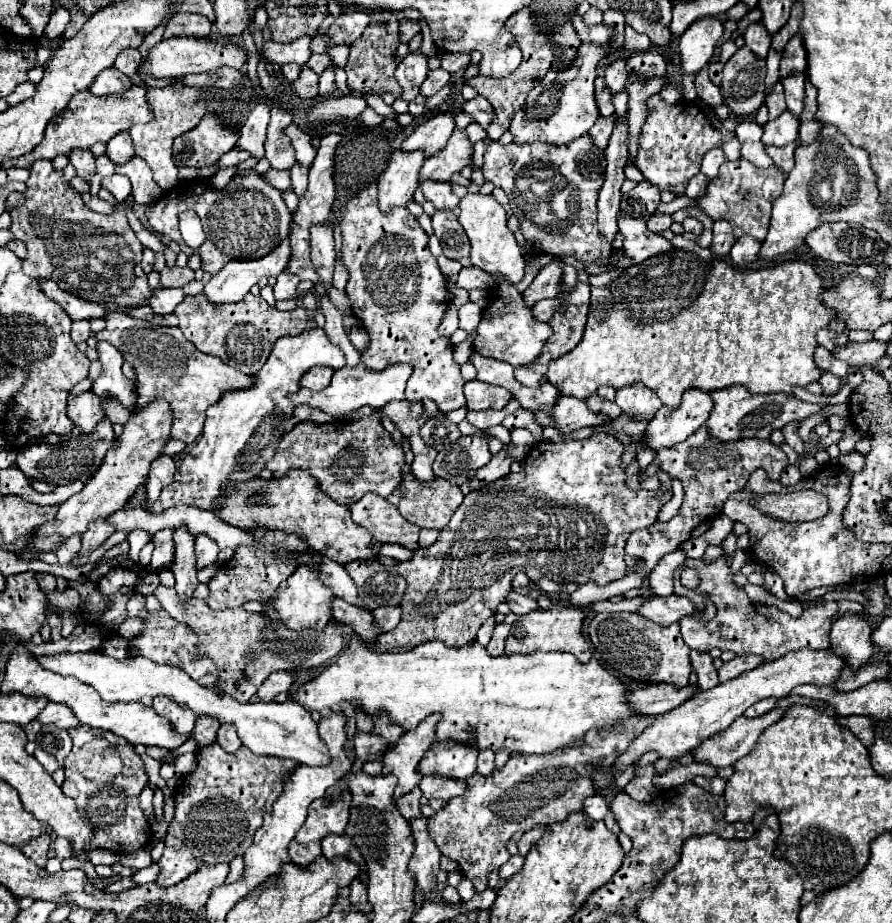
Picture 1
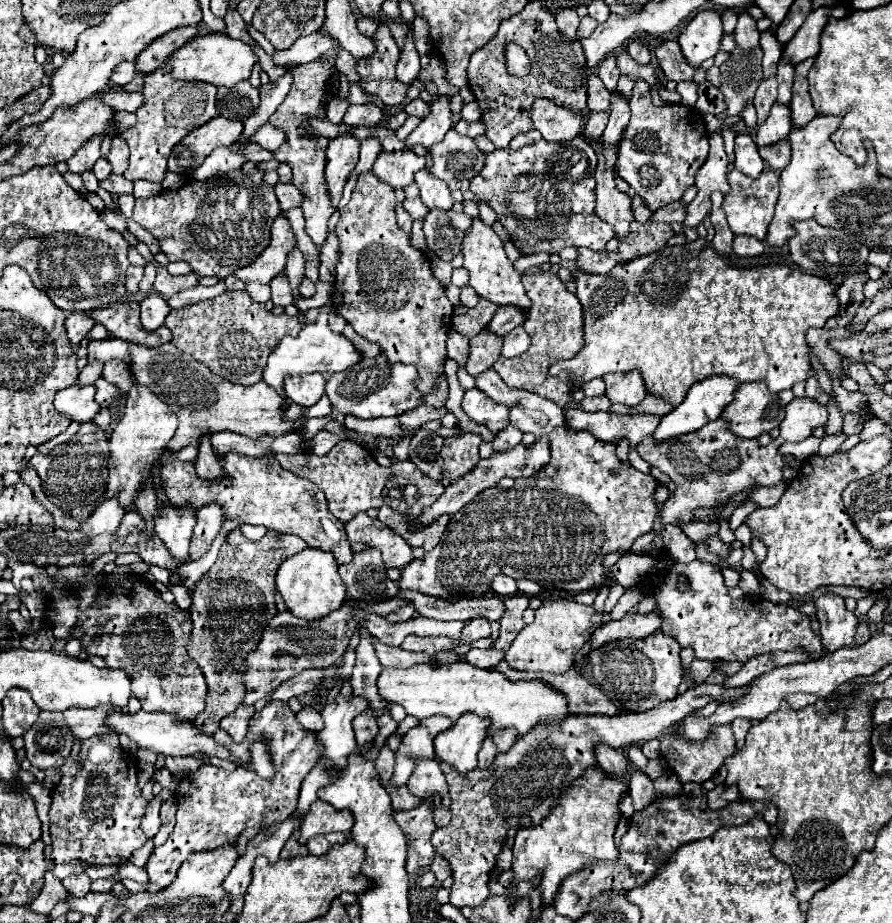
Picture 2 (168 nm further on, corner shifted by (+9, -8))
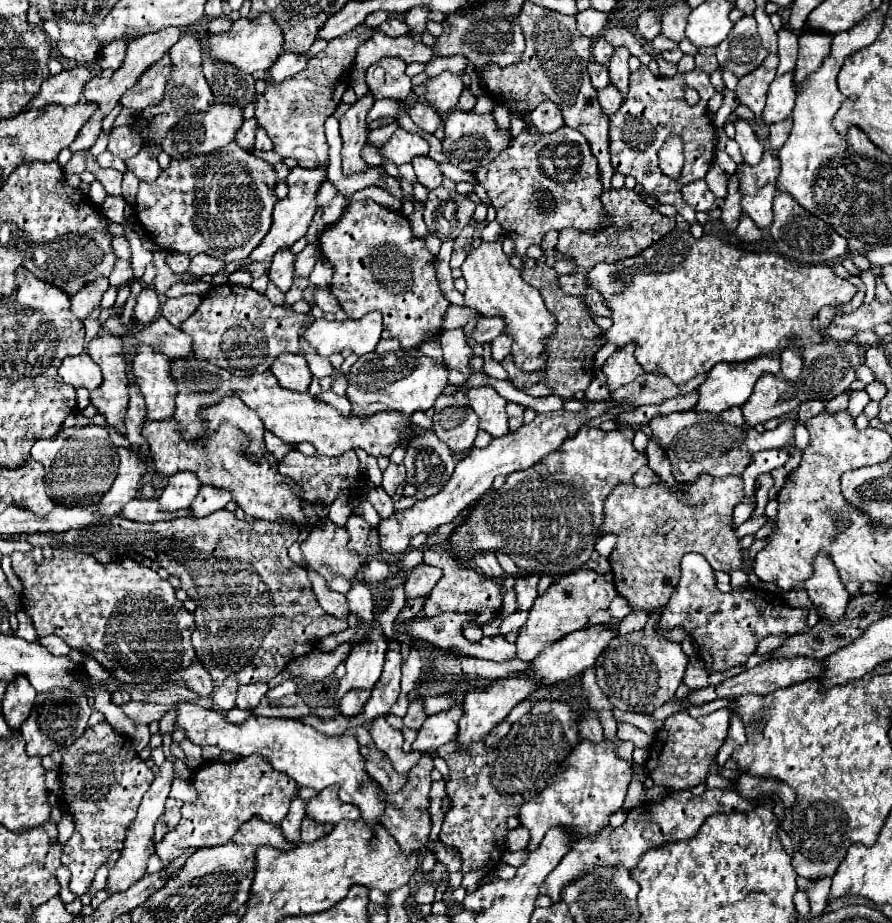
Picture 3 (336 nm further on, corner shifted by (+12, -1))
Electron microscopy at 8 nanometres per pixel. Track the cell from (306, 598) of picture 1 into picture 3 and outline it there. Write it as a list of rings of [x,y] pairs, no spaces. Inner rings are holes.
[[[330,519],[322,521],[320,525],[314,525],[308,533],[308,539],[300,545],[306,561],[310,567],[314,567],[322,577],[326,577],[328,585],[332,591],[338,593],[346,593],[350,589],[350,579],[358,573],[358,569],[362,567],[362,561],[358,557],[358,553],[348,549],[348,539],[350,535],[346,533],[344,527],[338,527],[336,523],[332,523]]]

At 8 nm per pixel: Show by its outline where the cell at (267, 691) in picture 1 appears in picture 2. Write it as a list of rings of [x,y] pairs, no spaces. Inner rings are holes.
[[[307,670],[307,672],[301,672],[285,682],[281,682],[271,694],[269,694],[269,700],[281,700],[281,702],[287,702],[289,698],[293,696],[299,696],[299,694],[305,694],[305,692],[311,692],[313,688],[317,688],[323,680],[323,670]]]

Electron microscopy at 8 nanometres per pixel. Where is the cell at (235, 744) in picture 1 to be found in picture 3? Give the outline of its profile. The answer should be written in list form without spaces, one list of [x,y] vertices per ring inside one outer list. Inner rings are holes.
[[[252,683],[242,686],[238,689],[238,699],[236,705],[240,709],[248,709],[250,705],[258,705],[260,699],[266,695],[268,691],[268,683]]]

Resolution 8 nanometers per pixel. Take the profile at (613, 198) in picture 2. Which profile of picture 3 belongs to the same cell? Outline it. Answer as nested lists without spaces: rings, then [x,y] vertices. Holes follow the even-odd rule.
[[[528,1],[520,11],[520,25],[526,37],[526,49],[520,61],[514,65],[486,65],[482,73],[486,93],[492,95],[492,99],[506,105],[512,113],[522,115],[524,119],[544,99],[558,103],[566,127],[578,129],[588,139],[592,153],[600,165],[600,179],[604,183],[604,191],[610,191],[610,177],[614,175],[614,169],[610,165],[608,151],[608,117],[602,113],[602,107],[598,105],[598,91],[592,87],[586,71],[586,65],[592,55],[592,41],[578,33],[574,17],[538,7]]]

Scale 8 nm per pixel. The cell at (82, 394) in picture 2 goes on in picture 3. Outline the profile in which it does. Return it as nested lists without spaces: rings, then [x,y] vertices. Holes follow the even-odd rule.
[[[88,353],[66,357],[58,369],[58,375],[64,383],[70,383],[76,389],[84,387],[88,391],[94,391],[102,383],[102,373]]]

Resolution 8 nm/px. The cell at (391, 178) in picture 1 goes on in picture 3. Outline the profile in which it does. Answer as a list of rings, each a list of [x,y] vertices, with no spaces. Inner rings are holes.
[[[402,127],[394,131],[390,141],[380,149],[386,159],[392,159],[396,165],[410,163],[416,155],[428,153],[428,141],[418,133],[408,133]]]

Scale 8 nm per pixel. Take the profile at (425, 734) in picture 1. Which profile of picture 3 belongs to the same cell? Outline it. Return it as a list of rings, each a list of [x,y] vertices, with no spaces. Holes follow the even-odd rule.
[[[454,705],[448,711],[430,715],[426,719],[426,723],[420,727],[418,737],[414,741],[414,751],[430,751],[430,749],[438,749],[448,741],[456,739],[458,733],[458,719],[462,717],[462,705]]]

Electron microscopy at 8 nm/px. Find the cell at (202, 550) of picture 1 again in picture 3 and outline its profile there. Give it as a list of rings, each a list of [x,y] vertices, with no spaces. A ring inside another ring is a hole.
[[[202,485],[192,503],[194,517],[206,517],[214,511],[220,511],[220,509],[224,509],[224,505],[230,499],[232,499],[230,491],[226,491],[226,489],[214,489],[212,485]]]

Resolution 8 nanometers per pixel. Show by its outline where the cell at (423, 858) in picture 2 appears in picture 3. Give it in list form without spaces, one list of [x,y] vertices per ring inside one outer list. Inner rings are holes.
[[[428,753],[422,755],[422,761],[418,761],[418,765],[414,765],[414,769],[410,769],[408,773],[408,781],[406,785],[398,791],[398,793],[380,793],[382,799],[386,801],[384,813],[380,815],[380,823],[388,829],[388,833],[402,845],[404,853],[414,853],[414,851],[422,851],[428,835],[430,835],[430,815],[428,815],[428,807],[430,807],[430,773],[434,769],[432,757]]]

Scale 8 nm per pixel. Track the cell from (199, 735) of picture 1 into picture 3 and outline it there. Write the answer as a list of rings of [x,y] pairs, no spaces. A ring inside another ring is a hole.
[[[224,509],[204,519],[184,517],[160,523],[136,523],[118,517],[112,521],[110,527],[98,525],[60,535],[36,533],[8,539],[28,541],[34,547],[56,547],[56,541],[62,541],[64,549],[86,549],[88,553],[102,547],[136,551],[154,559],[170,575],[176,575],[182,581],[182,589],[198,605],[194,611],[196,629],[192,645],[212,675],[216,711],[234,707],[240,685],[270,681],[292,659],[312,651],[322,637],[348,629],[346,619],[332,617],[318,605],[306,569],[288,557],[288,547],[300,537],[298,527],[290,523],[262,519],[248,523]]]

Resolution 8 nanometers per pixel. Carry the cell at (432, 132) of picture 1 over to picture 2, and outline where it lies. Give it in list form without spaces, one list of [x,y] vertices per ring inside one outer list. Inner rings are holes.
[[[439,96],[435,102],[431,102],[431,112],[405,138],[405,148],[407,150],[413,150],[415,146],[431,148],[433,144],[441,142],[451,128],[453,128],[453,122],[451,122],[451,110],[449,110],[449,96]]]

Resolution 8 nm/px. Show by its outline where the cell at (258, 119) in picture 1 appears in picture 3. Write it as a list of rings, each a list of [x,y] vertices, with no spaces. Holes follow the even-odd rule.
[[[282,53],[280,59],[272,65],[272,81],[282,81],[290,75],[296,75],[298,71],[306,69],[308,55],[306,53]]]

